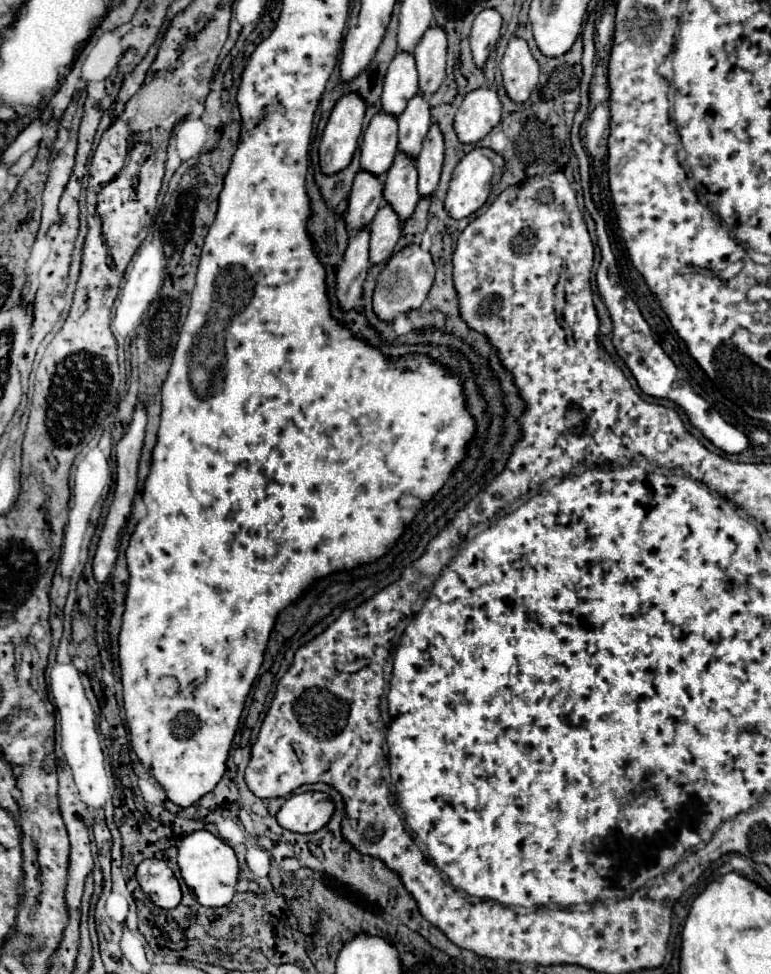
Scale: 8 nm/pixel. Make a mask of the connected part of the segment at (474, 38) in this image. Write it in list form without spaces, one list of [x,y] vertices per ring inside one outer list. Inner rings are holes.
[[[485,9],[477,15],[471,31],[471,55],[479,69],[485,67],[485,61],[493,53],[499,41],[501,15],[495,9]]]

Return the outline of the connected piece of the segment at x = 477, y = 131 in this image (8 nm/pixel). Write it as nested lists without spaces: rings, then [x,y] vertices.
[[[495,89],[471,91],[455,113],[455,133],[463,145],[481,141],[501,119],[501,103]]]

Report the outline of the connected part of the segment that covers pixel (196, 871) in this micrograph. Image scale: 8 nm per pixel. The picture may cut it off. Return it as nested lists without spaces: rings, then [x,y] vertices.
[[[195,831],[181,841],[179,847],[179,869],[185,885],[193,891],[203,907],[225,907],[231,903],[237,883],[237,857],[233,849],[209,831]]]

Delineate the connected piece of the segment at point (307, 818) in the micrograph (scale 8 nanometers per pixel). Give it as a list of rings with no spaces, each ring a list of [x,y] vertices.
[[[317,791],[295,793],[285,799],[277,811],[277,823],[293,833],[315,833],[327,825],[333,815],[333,803],[329,795]]]

